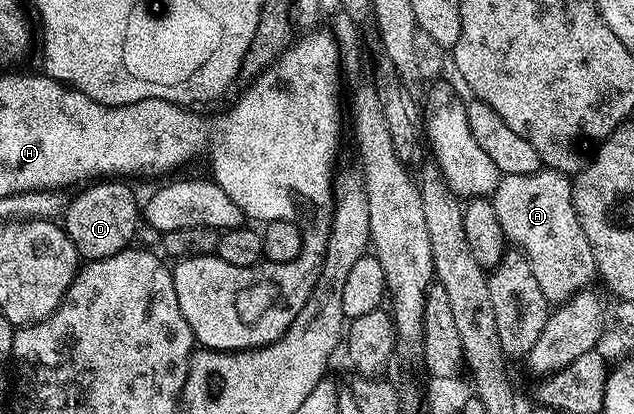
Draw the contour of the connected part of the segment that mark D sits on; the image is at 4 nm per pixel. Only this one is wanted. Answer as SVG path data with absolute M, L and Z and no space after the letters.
M95 181L84 186L79 196L75 200L66 204L61 216L61 226L66 231L67 236L73 241L73 245L79 250L80 256L84 260L104 259L113 257L117 253L128 250L132 246L131 238L135 235L139 223L141 227L141 203L135 200L135 195L126 187L123 181Z

